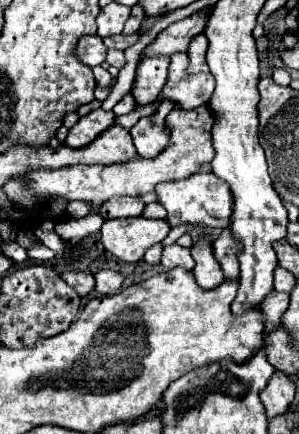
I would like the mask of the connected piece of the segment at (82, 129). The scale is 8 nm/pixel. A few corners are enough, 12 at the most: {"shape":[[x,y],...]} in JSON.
{"shape":[[102,108],[70,128],[70,148],[88,146],[116,122]]}

